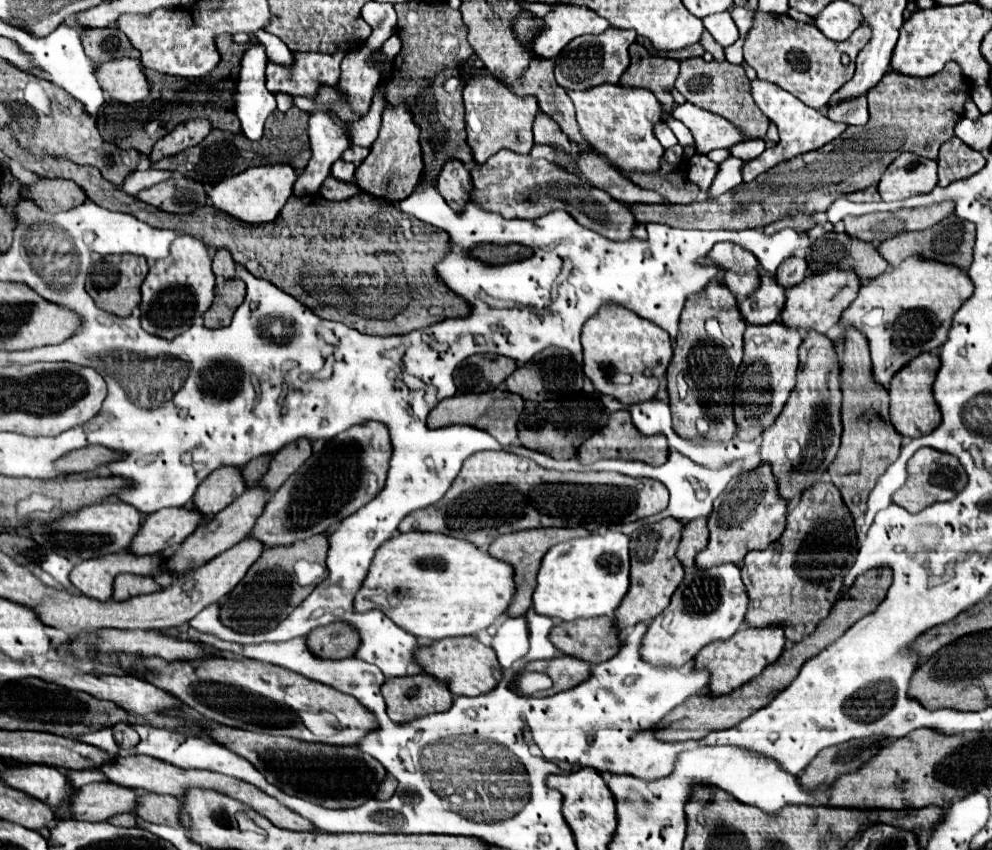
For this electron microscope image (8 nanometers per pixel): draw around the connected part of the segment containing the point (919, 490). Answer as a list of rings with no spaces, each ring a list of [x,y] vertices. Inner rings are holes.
[[[921,447],[909,459],[907,471],[909,471],[909,477],[907,477],[905,485],[893,493],[893,503],[907,509],[909,513],[919,513],[921,509],[929,507],[931,503],[937,503],[937,501],[949,501],[967,485],[967,473],[961,467],[961,463],[957,461],[957,457],[953,457],[949,453],[941,453],[931,447]]]

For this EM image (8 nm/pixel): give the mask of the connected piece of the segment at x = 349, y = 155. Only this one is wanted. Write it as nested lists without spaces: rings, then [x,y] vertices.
[[[353,145],[349,151],[345,151],[343,159],[345,159],[345,161],[351,161],[353,165],[359,165],[367,155],[369,155],[369,149],[365,149],[365,147],[355,147],[355,145]]]

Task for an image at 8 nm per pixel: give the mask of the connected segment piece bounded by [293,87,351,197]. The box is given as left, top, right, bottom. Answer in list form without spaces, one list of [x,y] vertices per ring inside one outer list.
[[[323,87],[323,89],[319,91],[319,97],[315,99],[315,103],[317,103],[319,111],[317,111],[317,113],[313,113],[313,115],[309,117],[309,129],[307,129],[313,155],[311,155],[311,159],[309,159],[307,167],[303,169],[303,173],[297,177],[297,181],[295,181],[295,185],[293,185],[293,195],[297,195],[297,197],[315,195],[315,193],[319,191],[321,183],[329,177],[329,169],[331,169],[331,165],[333,165],[333,163],[335,163],[335,161],[343,155],[343,151],[345,151],[345,149],[349,149],[349,147],[351,147],[351,143],[349,143],[347,135],[343,133],[343,129],[341,129],[341,127],[333,121],[335,113],[331,111],[331,107],[333,107],[337,101],[341,101],[341,97],[339,97],[339,93],[337,93],[335,89],[331,89],[331,87],[327,87],[327,89]]]

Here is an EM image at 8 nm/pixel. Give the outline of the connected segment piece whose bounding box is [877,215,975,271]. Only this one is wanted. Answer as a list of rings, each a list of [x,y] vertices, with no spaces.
[[[949,215],[941,223],[929,227],[929,229],[915,231],[915,233],[901,233],[897,237],[891,237],[891,239],[883,241],[877,247],[877,251],[889,263],[891,269],[897,269],[897,265],[903,259],[919,255],[923,259],[939,261],[939,263],[945,263],[945,265],[955,265],[955,267],[967,271],[971,261],[973,261],[973,245],[975,245],[975,225],[969,223],[969,221],[963,221],[963,219],[955,217],[955,215]]]

